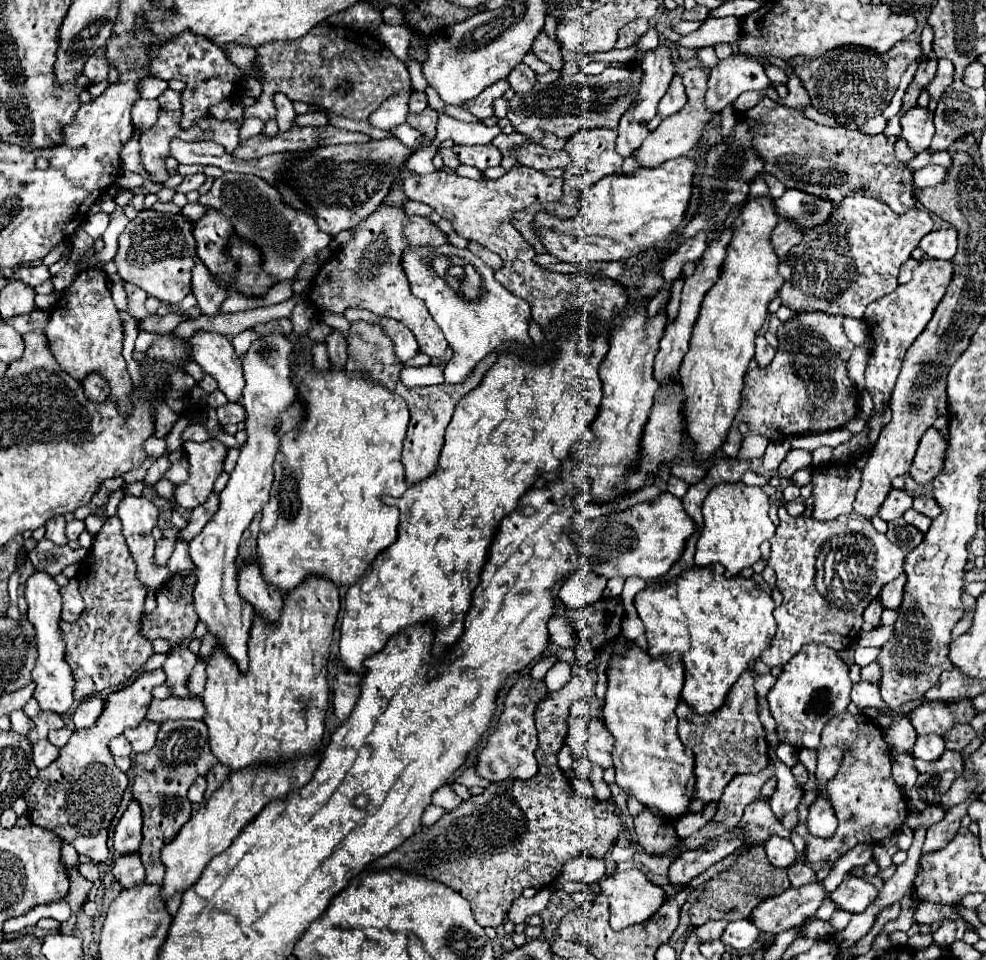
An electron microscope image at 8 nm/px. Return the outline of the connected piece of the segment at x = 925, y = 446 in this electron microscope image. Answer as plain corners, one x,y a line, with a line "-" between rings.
933,427
927,429
927,433
919,441
919,449
917,449
913,465
909,469
911,479
919,485
925,485
925,483
933,481
933,477
943,467
945,453
947,453
947,443
941,437
941,433

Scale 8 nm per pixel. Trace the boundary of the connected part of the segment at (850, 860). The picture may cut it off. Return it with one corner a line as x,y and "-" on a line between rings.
859,844
857,847
849,849
847,853
843,853
843,855
835,861
833,869
831,869
829,875
821,881
821,885
825,887
827,893
833,892
841,884
843,879
845,879
845,876
851,869
855,869
855,867
865,867
867,861
872,858
872,844

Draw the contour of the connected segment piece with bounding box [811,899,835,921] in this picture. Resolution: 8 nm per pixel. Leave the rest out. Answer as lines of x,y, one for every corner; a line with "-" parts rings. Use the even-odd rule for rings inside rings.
823,899
823,905
817,909
817,913
811,919
819,919
819,921
827,921
831,915
835,913
835,905
829,899

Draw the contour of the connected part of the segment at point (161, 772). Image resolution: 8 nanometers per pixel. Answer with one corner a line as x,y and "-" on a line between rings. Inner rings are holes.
193,719
163,721
159,725
157,743
149,753
137,755
133,765
133,797
143,807
143,841
141,841
141,861
145,865
145,883
163,883
165,865
161,861
161,849
175,839
179,829
189,821
193,805
187,799
187,791
199,775
205,775
217,757
209,749
207,725

